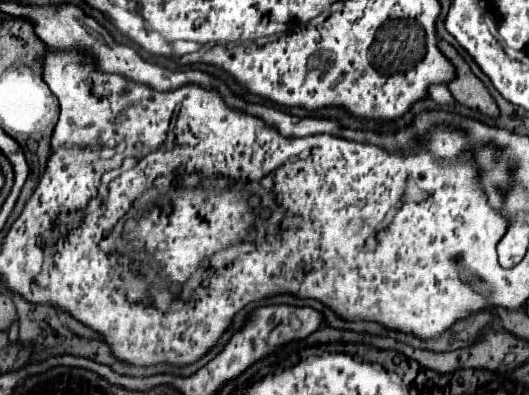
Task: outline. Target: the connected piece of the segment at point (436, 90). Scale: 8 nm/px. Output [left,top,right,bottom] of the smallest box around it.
[429,85,455,105]

